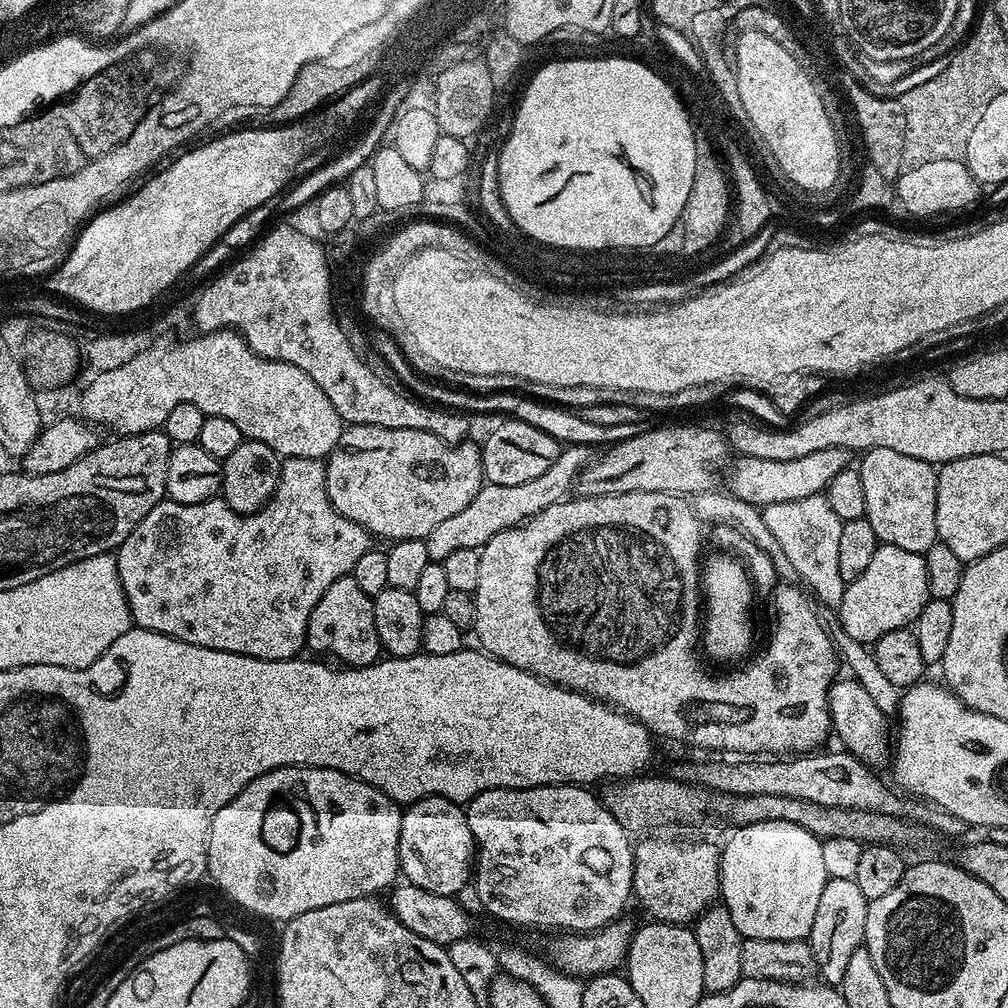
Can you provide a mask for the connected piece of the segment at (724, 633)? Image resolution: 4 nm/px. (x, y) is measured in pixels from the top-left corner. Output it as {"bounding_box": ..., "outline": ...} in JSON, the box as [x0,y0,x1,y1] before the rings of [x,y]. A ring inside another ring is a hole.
{"bounding_box":[702,552,756,661],"outline":[[[716,552],[709,560],[707,557],[702,564],[703,655],[709,661],[743,661],[753,651],[752,639],[756,636],[756,624],[751,618],[752,580],[748,577],[743,562],[728,552]],[[740,622],[745,623],[740,626]]]}

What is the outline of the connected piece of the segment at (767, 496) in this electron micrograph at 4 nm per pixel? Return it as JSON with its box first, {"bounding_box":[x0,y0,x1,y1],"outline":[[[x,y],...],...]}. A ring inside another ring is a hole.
{"bounding_box":[726,448,850,506],"outline":[[[842,448],[818,450],[815,454],[806,454],[806,458],[794,458],[790,462],[770,462],[762,458],[740,456],[737,464],[735,461],[727,473],[726,488],[742,502],[757,506],[810,498],[821,495],[827,488],[830,478],[834,478],[834,474],[838,474],[843,468],[849,467],[848,459],[850,459],[849,453]]]}

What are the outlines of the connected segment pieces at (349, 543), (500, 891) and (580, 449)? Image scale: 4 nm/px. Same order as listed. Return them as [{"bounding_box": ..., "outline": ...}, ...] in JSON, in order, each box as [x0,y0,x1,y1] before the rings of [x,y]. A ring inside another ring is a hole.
[{"bounding_box":[115,457,374,660],"outline":[[[287,457],[280,465],[280,481],[276,492],[269,500],[266,507],[258,512],[251,512],[249,516],[243,516],[240,512],[232,511],[222,498],[213,498],[204,504],[183,504],[167,498],[161,500],[134,530],[125,538],[120,547],[115,549],[116,565],[118,566],[118,578],[122,582],[122,590],[126,594],[126,602],[130,606],[132,623],[137,628],[145,628],[158,634],[166,634],[170,638],[179,638],[182,642],[190,642],[194,646],[213,648],[214,650],[226,650],[230,654],[242,654],[253,656],[263,660],[295,660],[305,651],[308,638],[308,623],[314,606],[318,606],[318,598],[338,582],[338,578],[349,575],[354,570],[354,562],[362,558],[369,548],[373,547],[374,537],[362,526],[350,522],[334,506],[328,497],[326,490],[326,470],[324,460],[314,458]]]},{"bounding_box":[466,784,634,934],"outline":[[[547,784],[541,788],[495,788],[486,790],[475,796],[466,805],[466,815],[470,834],[476,843],[476,854],[474,857],[474,885],[481,899],[481,906],[485,913],[489,912],[496,920],[504,924],[517,924],[520,928],[564,928],[568,934],[583,934],[585,932],[597,932],[598,929],[606,927],[613,920],[621,919],[625,915],[624,907],[628,900],[633,899],[632,875],[634,874],[634,862],[632,853],[634,851],[633,841],[622,826],[600,803],[600,797],[595,791],[579,784]]]},{"bounding_box":[428,444,590,562],"outline":[[[573,444],[565,447],[550,466],[539,478],[531,482],[521,482],[518,486],[498,486],[485,483],[484,487],[470,498],[470,503],[464,509],[458,510],[458,514],[445,518],[428,535],[428,559],[432,562],[442,562],[454,554],[454,550],[470,550],[471,548],[483,548],[494,534],[502,534],[511,528],[518,528],[531,518],[537,516],[542,510],[559,504],[575,489],[576,482],[580,478],[580,472],[590,463],[589,449],[582,444]]]}]

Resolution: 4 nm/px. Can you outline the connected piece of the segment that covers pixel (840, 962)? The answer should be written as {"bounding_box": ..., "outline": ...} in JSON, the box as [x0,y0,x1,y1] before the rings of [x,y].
{"bounding_box":[806,878,868,985],"outline":[[[850,878],[828,879],[826,886],[822,886],[818,911],[814,913],[814,926],[806,942],[812,947],[816,972],[825,985],[840,985],[854,950],[858,950],[863,945],[868,902],[862,890],[858,890],[858,886]]]}

